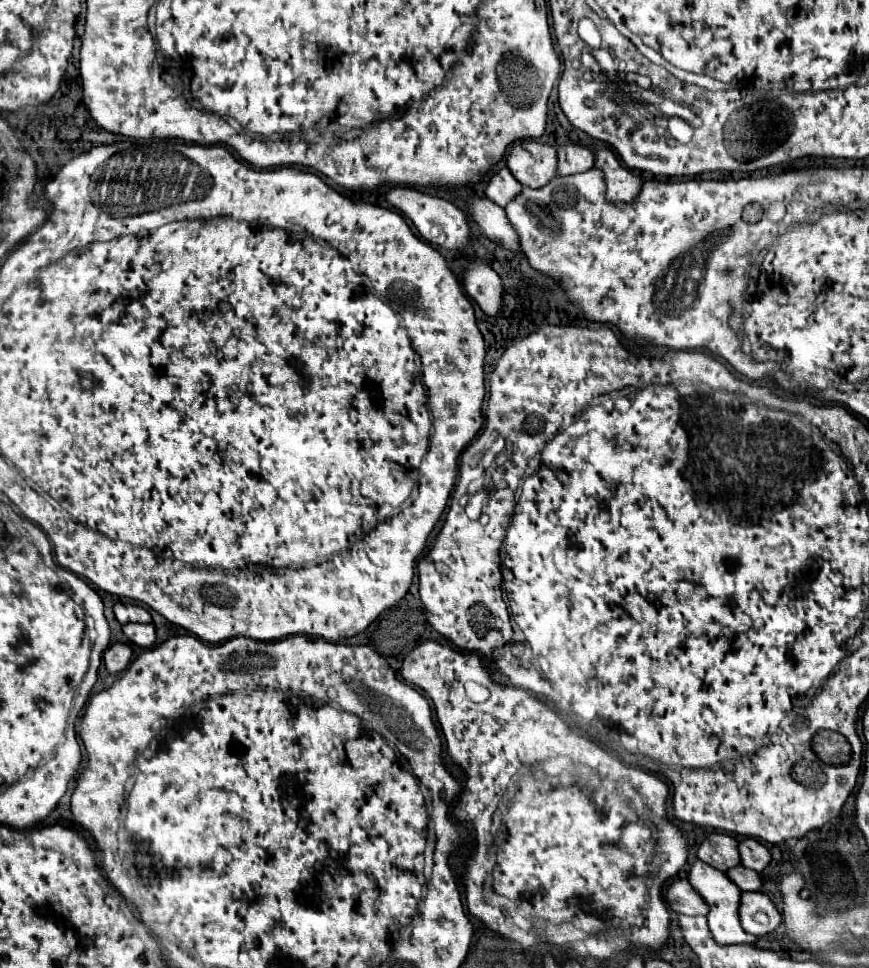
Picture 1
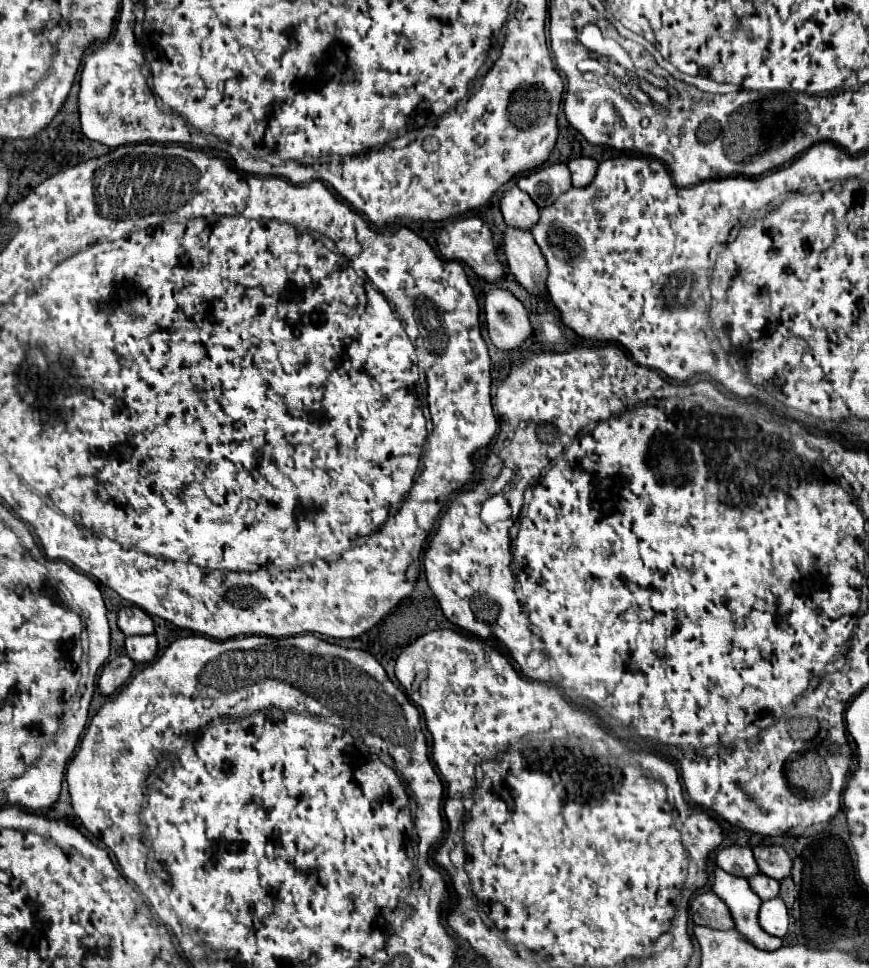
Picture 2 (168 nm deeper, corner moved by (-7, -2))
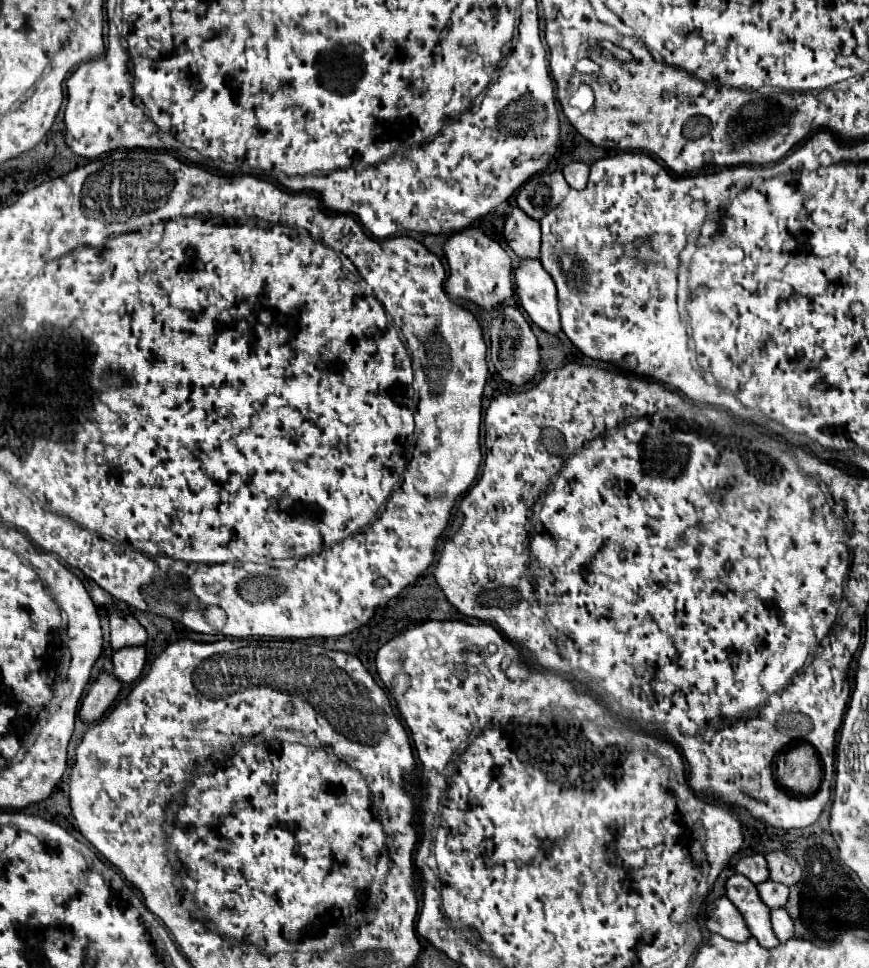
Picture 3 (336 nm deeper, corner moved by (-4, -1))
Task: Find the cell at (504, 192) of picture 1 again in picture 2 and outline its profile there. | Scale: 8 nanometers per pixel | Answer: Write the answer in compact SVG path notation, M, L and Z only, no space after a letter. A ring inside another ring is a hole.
M517 186L507 190L501 198L501 212L507 226L517 230L531 230L539 220L539 208Z

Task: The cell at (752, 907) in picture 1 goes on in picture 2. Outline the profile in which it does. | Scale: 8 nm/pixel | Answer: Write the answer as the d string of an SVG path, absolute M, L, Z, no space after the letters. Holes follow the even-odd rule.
M781 898L765 900L761 904L761 910L759 910L759 924L771 936L783 938L787 934L787 926L789 926L789 916L787 916L785 902Z

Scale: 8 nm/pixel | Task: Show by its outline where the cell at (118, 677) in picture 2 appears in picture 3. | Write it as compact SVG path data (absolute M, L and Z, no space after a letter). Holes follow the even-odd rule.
M100 673L100 677L90 685L90 691L82 701L80 719L88 723L98 721L114 703L120 689L122 689L122 683L112 673Z

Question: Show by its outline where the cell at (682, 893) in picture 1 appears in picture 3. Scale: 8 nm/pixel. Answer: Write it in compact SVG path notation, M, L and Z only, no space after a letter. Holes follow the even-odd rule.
M720 897L712 903L712 909L706 915L704 923L712 933L718 933L732 941L746 941L746 937L750 937L740 911L726 897Z

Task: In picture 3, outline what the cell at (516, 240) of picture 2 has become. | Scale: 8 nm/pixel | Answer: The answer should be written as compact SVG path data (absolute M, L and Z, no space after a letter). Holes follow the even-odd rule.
M520 259L514 269L516 295L530 319L548 333L560 331L556 285L538 259Z

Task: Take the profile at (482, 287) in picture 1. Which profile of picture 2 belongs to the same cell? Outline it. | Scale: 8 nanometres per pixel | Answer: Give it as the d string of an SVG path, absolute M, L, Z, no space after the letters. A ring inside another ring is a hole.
M495 288L485 300L487 332L497 350L513 352L531 336L533 328L529 324L527 310L523 304L503 288Z

